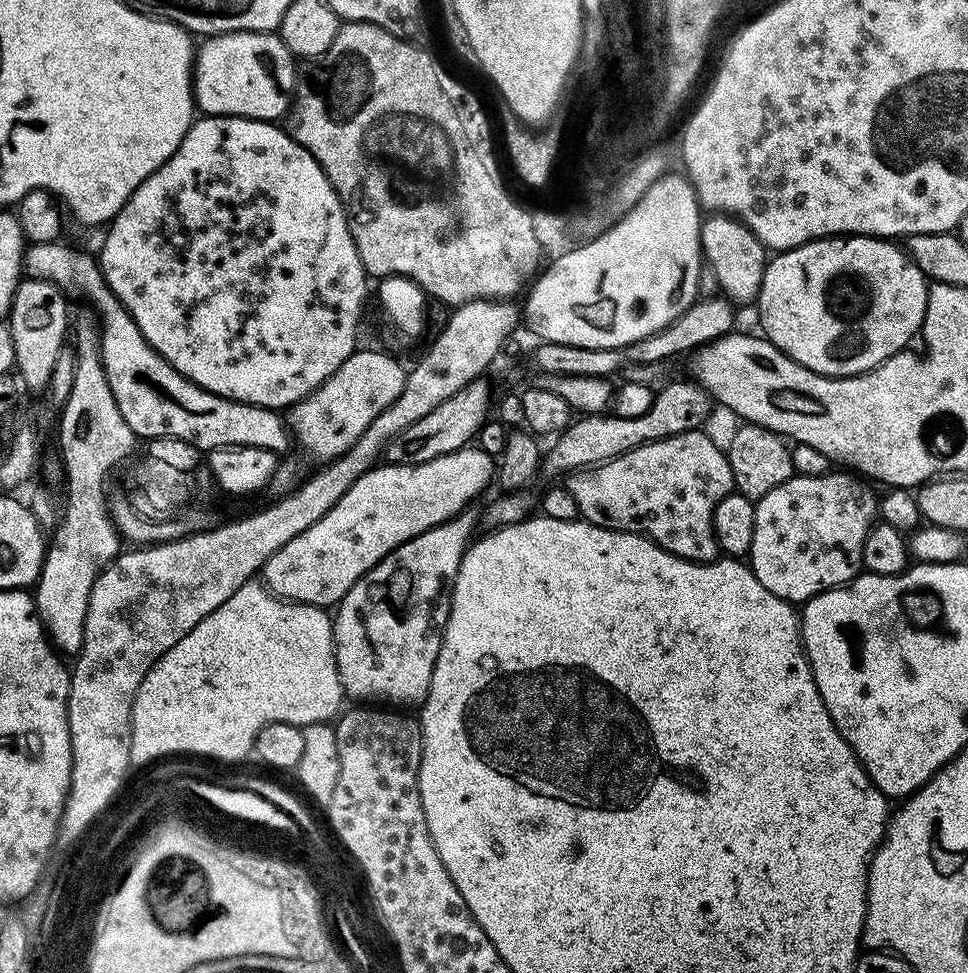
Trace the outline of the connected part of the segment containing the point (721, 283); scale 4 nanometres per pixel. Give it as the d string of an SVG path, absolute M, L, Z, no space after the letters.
M723 213L709 215L700 225L700 244L703 259L716 272L719 289L730 302L739 304L759 297L768 250L748 227Z

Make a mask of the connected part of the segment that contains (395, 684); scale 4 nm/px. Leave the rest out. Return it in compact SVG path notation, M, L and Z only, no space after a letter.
M469 506L448 521L398 545L355 582L335 607L332 643L336 669L349 698L384 698L394 702L421 703L432 686L432 670L441 650L444 624L451 608L451 588L455 584L461 558L471 543L478 512Z

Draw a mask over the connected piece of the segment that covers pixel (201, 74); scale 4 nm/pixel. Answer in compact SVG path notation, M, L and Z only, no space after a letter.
M224 32L220 36L210 36L203 41L204 44L199 45L198 51L194 56L194 67L192 70L192 91L194 93L194 104L197 109L201 108L201 113L209 116L245 116L248 120L266 120L269 122L276 122L289 111L292 103L292 97L296 91L296 73L298 71L297 65L294 63L294 57L289 52L288 47L280 41L279 35L270 32Z

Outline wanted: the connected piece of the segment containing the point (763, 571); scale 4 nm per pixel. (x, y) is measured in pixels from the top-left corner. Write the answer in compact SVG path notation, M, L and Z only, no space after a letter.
M829 470L818 478L793 474L785 484L774 486L770 494L755 501L754 542L750 542L746 560L758 582L770 594L789 602L807 602L819 592L839 588L856 579L862 568L862 546L878 516L878 496L867 488L869 485L863 479L847 474L852 475L844 470Z

